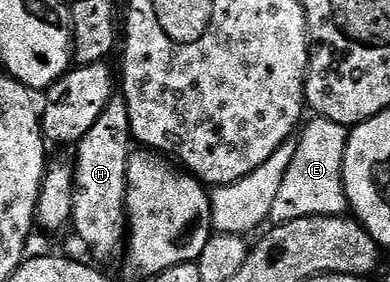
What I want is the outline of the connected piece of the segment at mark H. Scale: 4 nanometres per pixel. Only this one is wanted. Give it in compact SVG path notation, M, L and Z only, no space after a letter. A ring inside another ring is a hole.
M115 96L100 112L100 120L92 124L88 136L76 144L78 155L72 158L74 168L74 207L70 213L72 230L90 249L89 257L95 263L110 262L123 257L128 242L128 215L126 213L126 185L128 164L132 153L132 135L125 98Z

